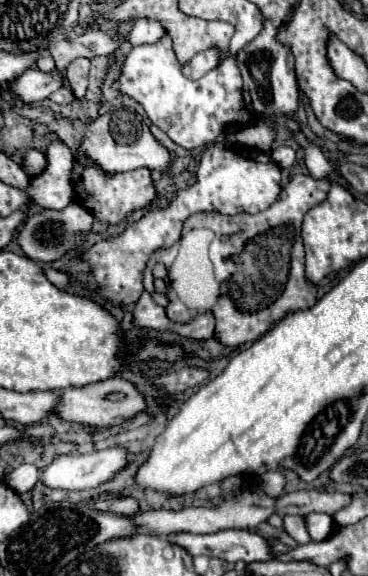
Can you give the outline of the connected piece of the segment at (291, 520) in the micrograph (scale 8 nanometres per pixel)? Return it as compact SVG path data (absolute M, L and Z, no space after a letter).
M286 515L286 517L284 517L284 529L286 529L286 533L288 533L290 537L294 537L300 545L302 545L302 543L310 543L310 535L308 535L306 525L304 525L304 521L302 521L300 517L296 517L296 515Z

